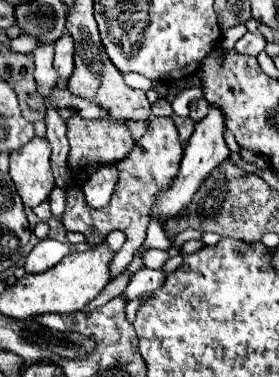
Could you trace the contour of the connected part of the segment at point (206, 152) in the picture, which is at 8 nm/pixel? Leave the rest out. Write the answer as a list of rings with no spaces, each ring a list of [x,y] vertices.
[[[210,104],[210,112],[206,118],[202,118],[200,122],[196,122],[196,128],[194,128],[194,134],[190,136],[190,140],[186,142],[184,146],[184,156],[182,156],[182,162],[180,162],[180,172],[178,172],[178,178],[172,182],[172,186],[164,192],[158,194],[156,198],[156,206],[154,206],[154,212],[152,216],[158,216],[158,218],[172,218],[176,216],[184,206],[190,204],[196,188],[204,182],[204,178],[218,166],[222,164],[228,156],[230,156],[230,150],[224,142],[224,130],[226,130],[226,124],[224,124],[224,112],[220,112],[220,108],[216,108],[216,104]]]

